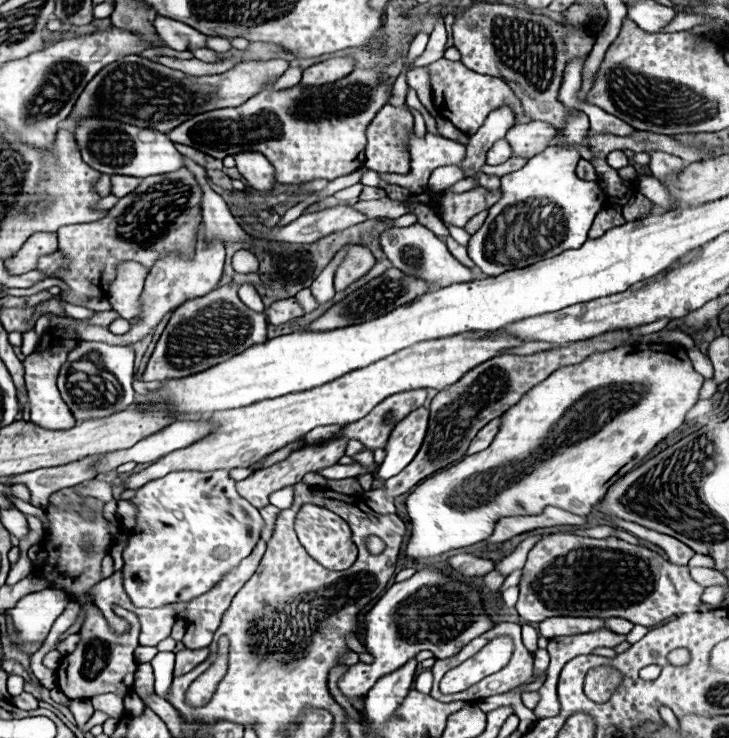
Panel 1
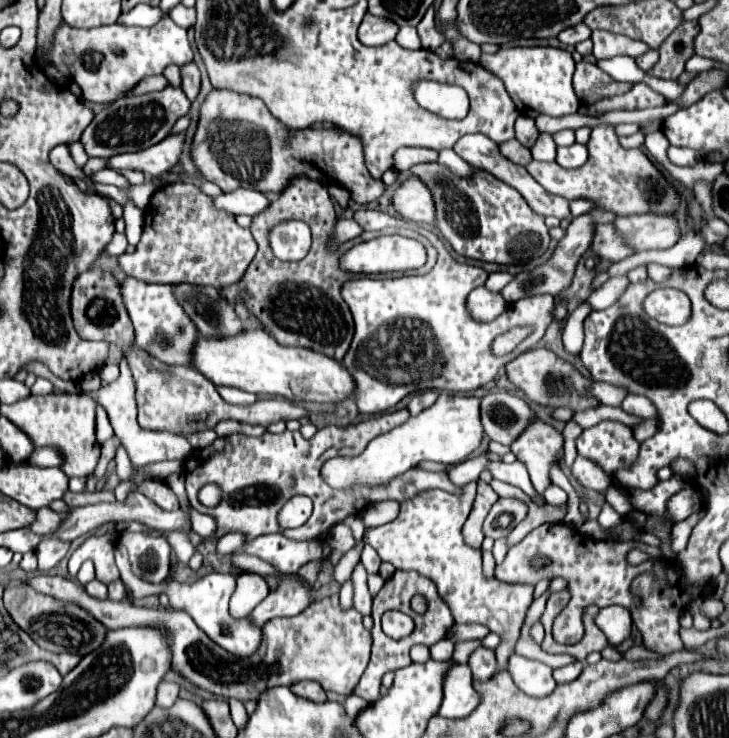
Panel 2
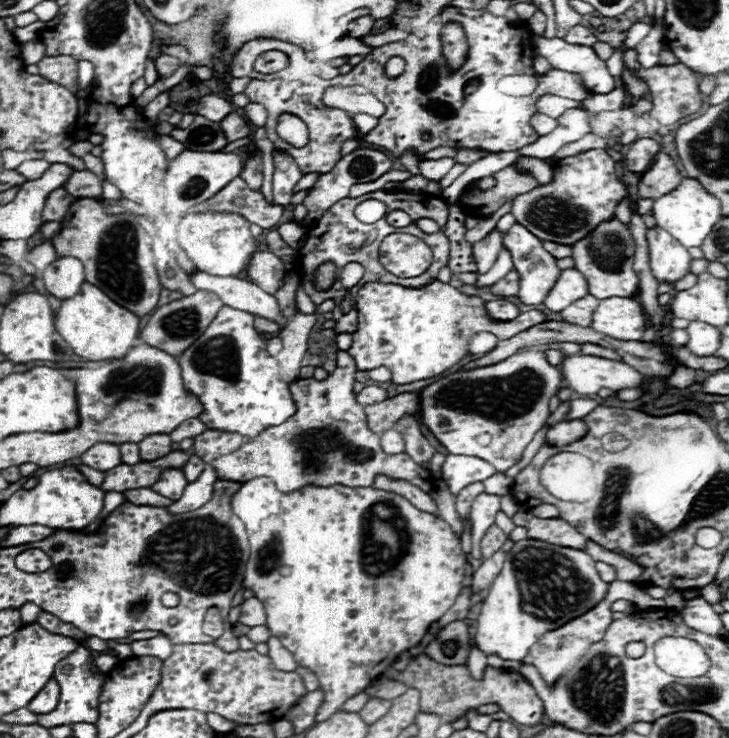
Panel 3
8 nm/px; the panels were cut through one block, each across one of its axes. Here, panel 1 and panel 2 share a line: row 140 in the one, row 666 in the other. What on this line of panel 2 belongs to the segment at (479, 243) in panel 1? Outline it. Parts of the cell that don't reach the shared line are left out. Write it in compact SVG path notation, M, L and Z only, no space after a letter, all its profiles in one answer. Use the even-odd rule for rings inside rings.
M580 662L564 666L564 668L556 668L554 670L554 680L556 680L556 684L568 684L568 682L576 680L580 672L582 672L582 664Z

